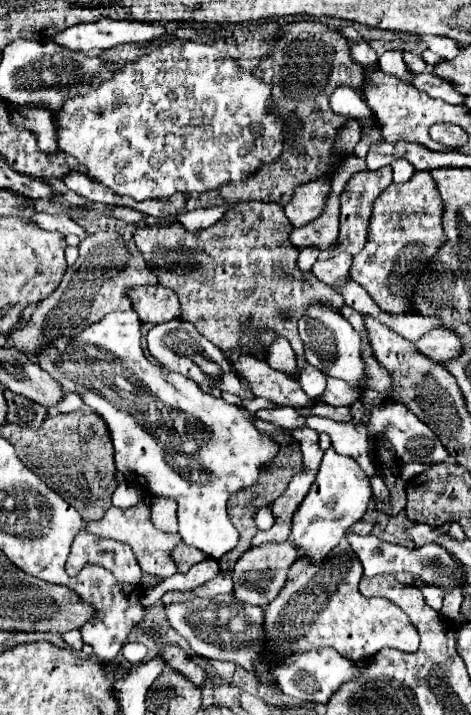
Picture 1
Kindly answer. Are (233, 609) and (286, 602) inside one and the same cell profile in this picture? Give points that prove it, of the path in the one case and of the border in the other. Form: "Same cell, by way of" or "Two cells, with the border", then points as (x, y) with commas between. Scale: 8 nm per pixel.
Two cells, with the border (254, 673), (253, 663), (263, 659), (266, 655), (265, 646), (262, 644), (264, 637), (262, 628), (264, 623), (263, 607)

